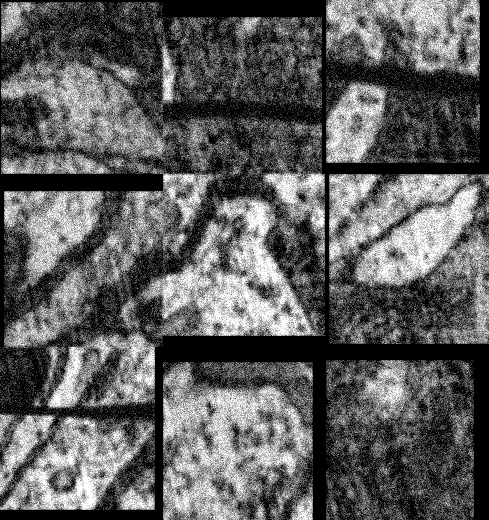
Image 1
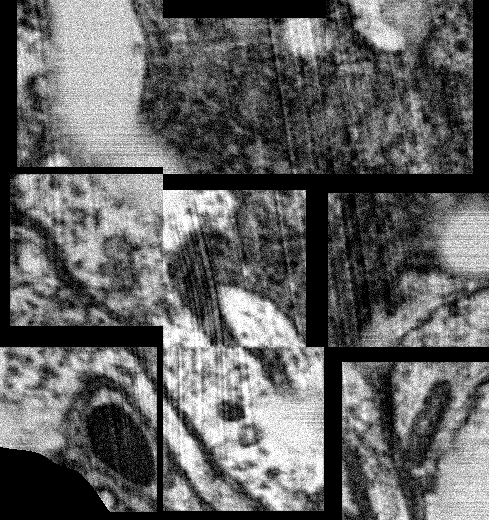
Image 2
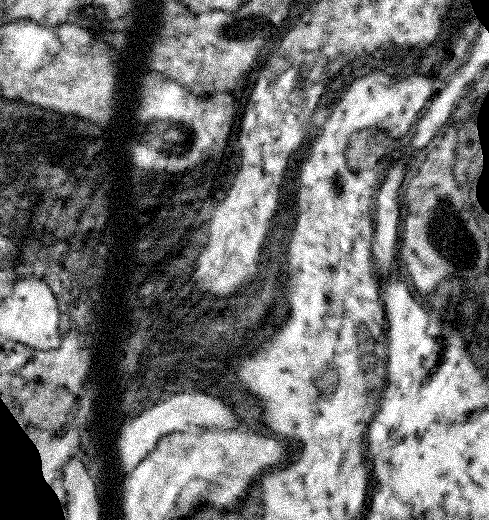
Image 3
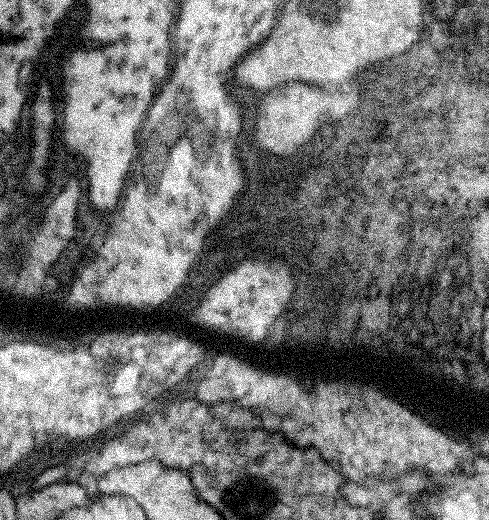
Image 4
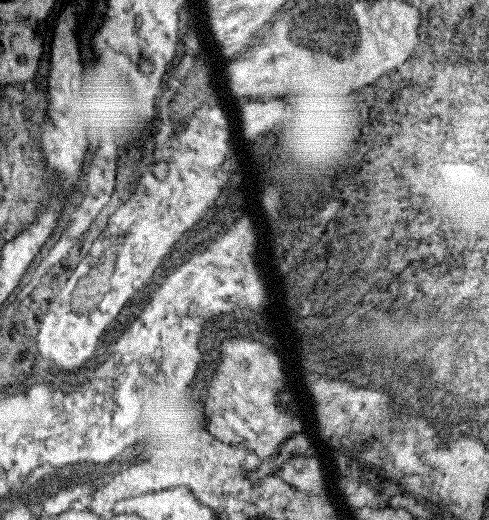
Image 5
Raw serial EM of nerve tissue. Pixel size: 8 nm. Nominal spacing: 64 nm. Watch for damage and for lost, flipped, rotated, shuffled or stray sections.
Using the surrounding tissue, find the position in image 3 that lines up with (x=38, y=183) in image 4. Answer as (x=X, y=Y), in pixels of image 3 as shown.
(x=455, y=290)

